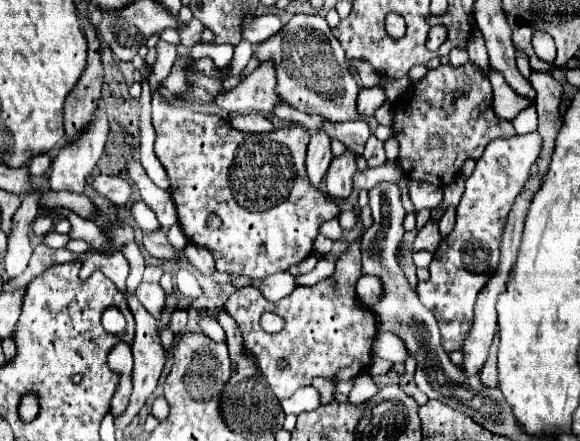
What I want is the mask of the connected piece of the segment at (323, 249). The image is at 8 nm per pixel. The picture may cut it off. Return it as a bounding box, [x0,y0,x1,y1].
[313,235,333,257]

